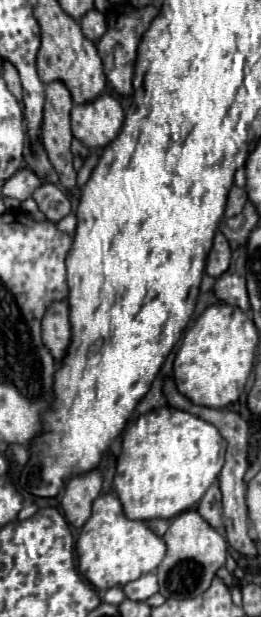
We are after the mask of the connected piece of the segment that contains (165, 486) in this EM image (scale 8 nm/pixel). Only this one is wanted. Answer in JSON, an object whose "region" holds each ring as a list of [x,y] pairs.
{"region":[[[162,406],[142,414],[124,432],[114,490],[130,520],[174,518],[200,502],[224,466],[226,442],[218,428],[184,410]]]}

